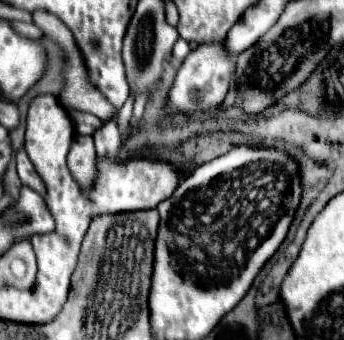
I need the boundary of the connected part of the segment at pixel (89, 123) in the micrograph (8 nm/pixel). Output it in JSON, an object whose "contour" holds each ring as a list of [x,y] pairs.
{"contour":[[[69,110],[69,118],[71,118],[71,122],[75,126],[81,126],[79,130],[83,135],[93,135],[95,130],[99,130],[103,126],[103,122],[97,116],[87,114],[87,112],[73,112],[73,110]]]}

